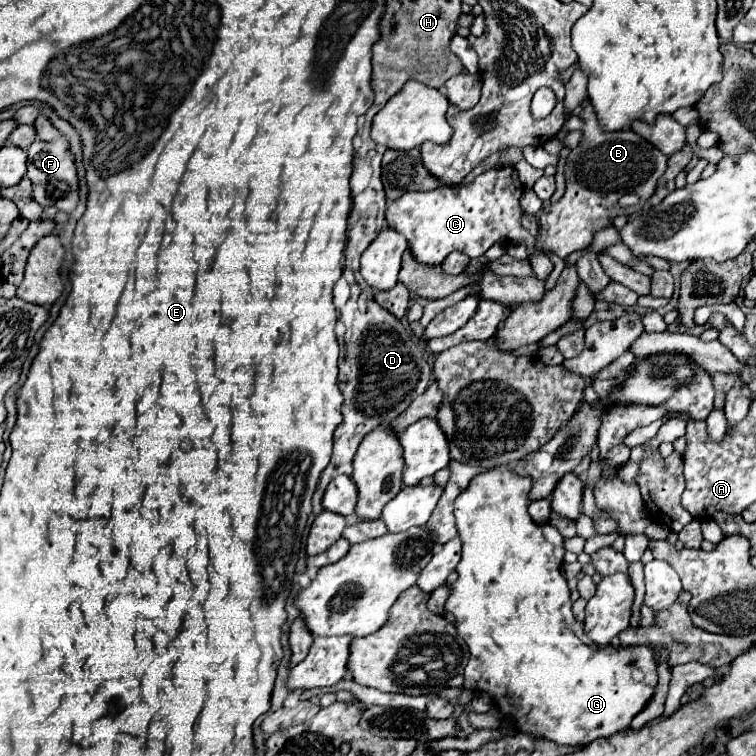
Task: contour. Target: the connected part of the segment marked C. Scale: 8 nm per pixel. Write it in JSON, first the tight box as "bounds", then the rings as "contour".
{"bounds":[385,167,533,265],"contour":[[[515,167],[489,169],[467,185],[405,193],[387,205],[385,221],[391,229],[405,235],[413,259],[421,265],[441,265],[453,251],[481,257],[491,245],[511,239],[523,239],[531,249],[533,237],[521,227],[521,193],[523,187]]]}

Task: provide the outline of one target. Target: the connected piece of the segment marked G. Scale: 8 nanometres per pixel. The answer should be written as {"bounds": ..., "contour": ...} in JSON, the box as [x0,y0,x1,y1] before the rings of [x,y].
{"bounds":[445,469,657,747],"contour":[[[493,469],[489,473],[477,475],[467,491],[463,491],[457,501],[455,501],[455,517],[457,517],[457,529],[459,529],[459,537],[463,541],[463,557],[457,565],[457,573],[459,579],[451,585],[451,595],[445,603],[445,611],[451,613],[455,617],[455,629],[459,633],[459,637],[467,643],[469,647],[469,661],[465,665],[465,681],[463,687],[471,689],[471,691],[485,691],[491,699],[493,705],[499,709],[501,717],[511,717],[517,725],[517,729],[521,733],[527,733],[535,739],[545,739],[545,741],[553,741],[557,745],[571,745],[571,747],[585,747],[589,743],[593,743],[595,739],[609,739],[621,731],[627,731],[633,717],[651,701],[655,687],[657,687],[657,663],[655,663],[655,653],[649,647],[617,647],[617,655],[615,649],[611,645],[597,645],[593,643],[583,629],[583,623],[579,623],[573,613],[571,613],[571,591],[567,587],[567,579],[563,577],[563,555],[565,555],[565,547],[563,547],[563,537],[557,529],[553,529],[553,525],[537,525],[533,523],[533,519],[529,519],[527,513],[527,493],[529,493],[531,481],[523,479],[521,475],[513,475],[513,471],[501,471],[501,469]]]}

